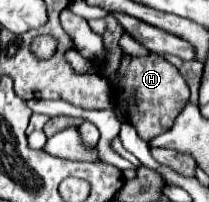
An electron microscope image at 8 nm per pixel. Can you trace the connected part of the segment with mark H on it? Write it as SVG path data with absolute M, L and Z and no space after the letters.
M149 54L147 58L133 58L125 56L121 60L121 72L123 72L123 92L117 98L127 98L129 94L137 96L137 106L131 110L129 122L135 126L137 134L149 142L167 128L171 128L175 116L181 112L183 104L189 100L189 88L179 70L169 64L159 54Z

